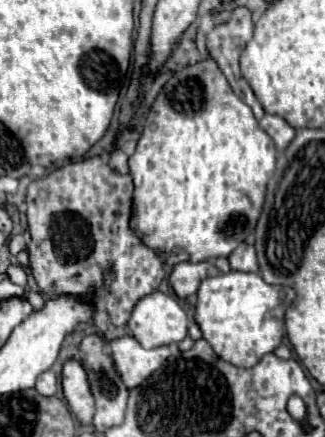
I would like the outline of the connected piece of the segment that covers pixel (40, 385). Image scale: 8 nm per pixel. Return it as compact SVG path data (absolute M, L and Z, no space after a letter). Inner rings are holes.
M47 370L39 376L37 384L35 384L35 390L43 396L53 396L57 392L57 376L53 370Z

